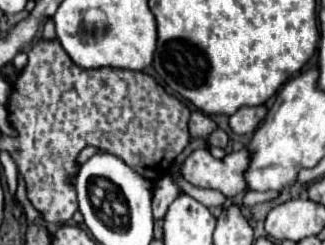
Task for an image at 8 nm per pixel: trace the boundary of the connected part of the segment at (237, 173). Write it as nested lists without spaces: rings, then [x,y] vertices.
[[[245,148],[231,152],[221,160],[213,158],[209,150],[195,150],[187,156],[181,172],[193,186],[213,188],[223,192],[227,198],[233,198],[239,192],[245,192],[243,172],[247,166],[249,152]]]

